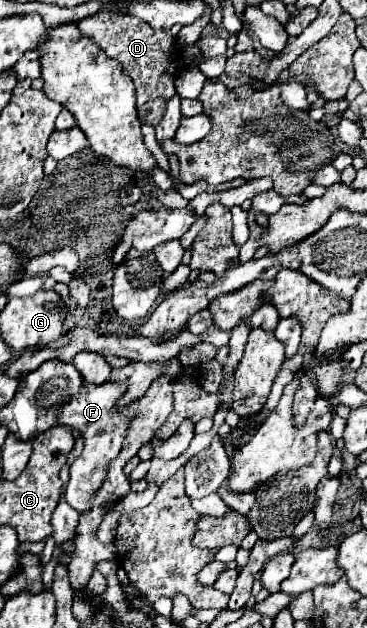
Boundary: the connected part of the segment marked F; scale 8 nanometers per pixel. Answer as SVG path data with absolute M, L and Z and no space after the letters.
M105 381L101 385L95 383L85 383L81 385L81 389L73 395L73 399L69 403L65 403L57 415L57 423L59 425L67 425L71 429L79 429L81 437L85 441L83 447L83 455L79 459L73 461L71 465L71 479L67 483L67 493L65 499L71 507L75 507L77 511L91 511L93 507L93 497L95 493L101 489L103 481L107 479L107 469L109 463L119 455L121 447L123 447L123 439L129 427L131 417L123 415L123 409L117 409L117 401L127 393L127 385L121 383L111 383Z

